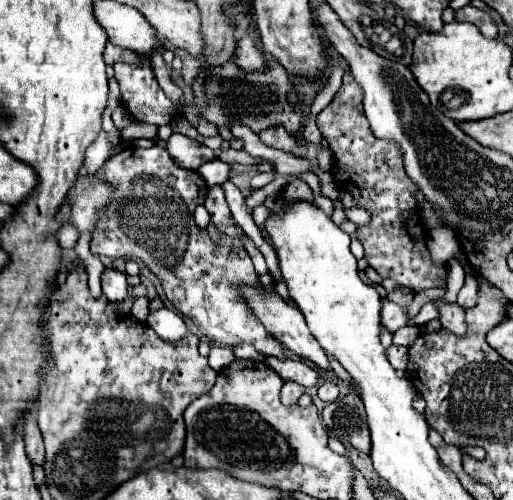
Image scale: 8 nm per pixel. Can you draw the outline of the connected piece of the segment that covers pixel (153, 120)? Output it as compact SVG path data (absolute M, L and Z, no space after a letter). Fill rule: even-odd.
M143 58L143 66L115 64L115 78L121 86L121 98L125 108L137 122L147 122L155 126L169 124L173 118L173 108L169 98L159 88L149 60Z

